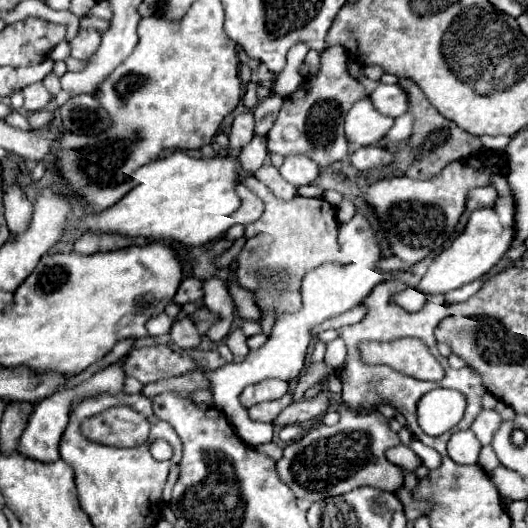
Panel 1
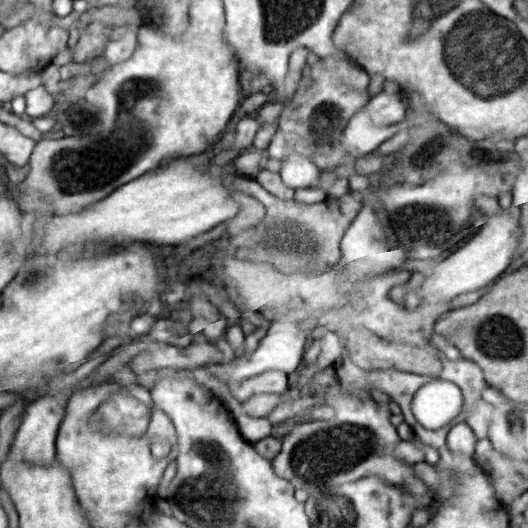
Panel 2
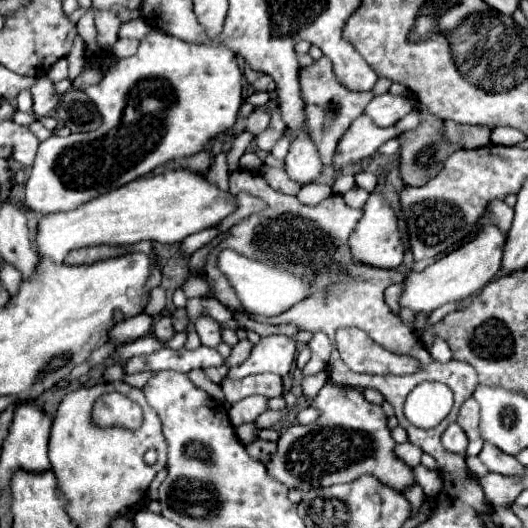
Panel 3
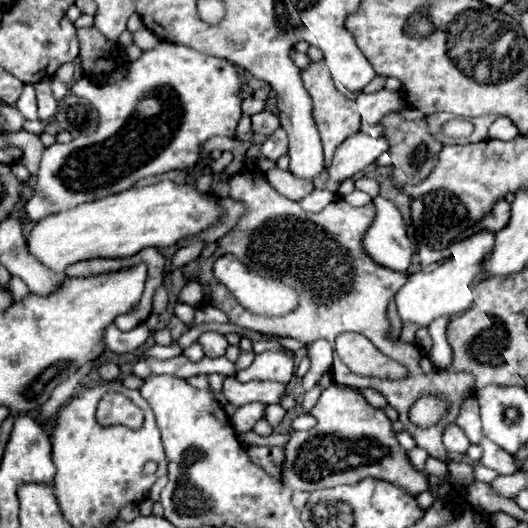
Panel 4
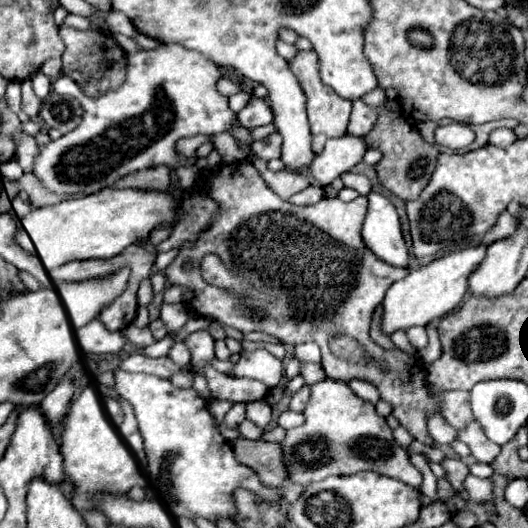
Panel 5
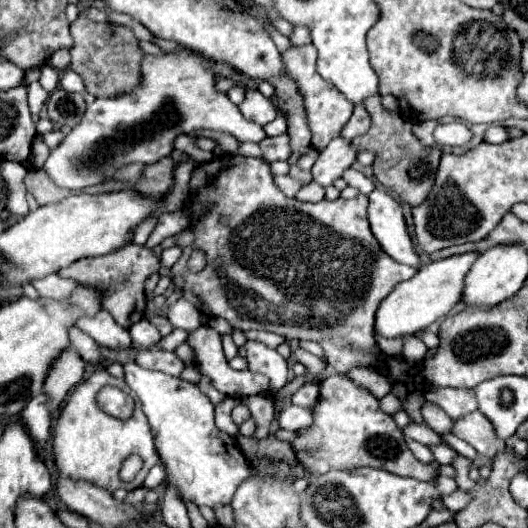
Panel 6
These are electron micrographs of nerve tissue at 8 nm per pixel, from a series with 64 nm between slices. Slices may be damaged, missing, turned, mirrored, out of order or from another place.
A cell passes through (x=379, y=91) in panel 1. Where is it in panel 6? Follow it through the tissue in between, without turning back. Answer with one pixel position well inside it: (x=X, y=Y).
(x=360, y=123)

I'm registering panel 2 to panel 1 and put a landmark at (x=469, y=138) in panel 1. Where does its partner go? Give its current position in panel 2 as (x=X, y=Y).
(x=471, y=143)

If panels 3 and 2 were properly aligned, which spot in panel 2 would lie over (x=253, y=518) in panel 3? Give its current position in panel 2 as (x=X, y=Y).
(x=259, y=516)

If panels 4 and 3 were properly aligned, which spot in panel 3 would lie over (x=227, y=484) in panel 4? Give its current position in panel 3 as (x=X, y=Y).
(x=223, y=478)

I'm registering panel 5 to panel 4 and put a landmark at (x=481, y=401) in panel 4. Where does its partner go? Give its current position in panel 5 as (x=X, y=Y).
(x=472, y=397)

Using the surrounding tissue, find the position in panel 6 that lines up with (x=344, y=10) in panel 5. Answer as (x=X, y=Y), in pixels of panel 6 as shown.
(x=346, y=9)

